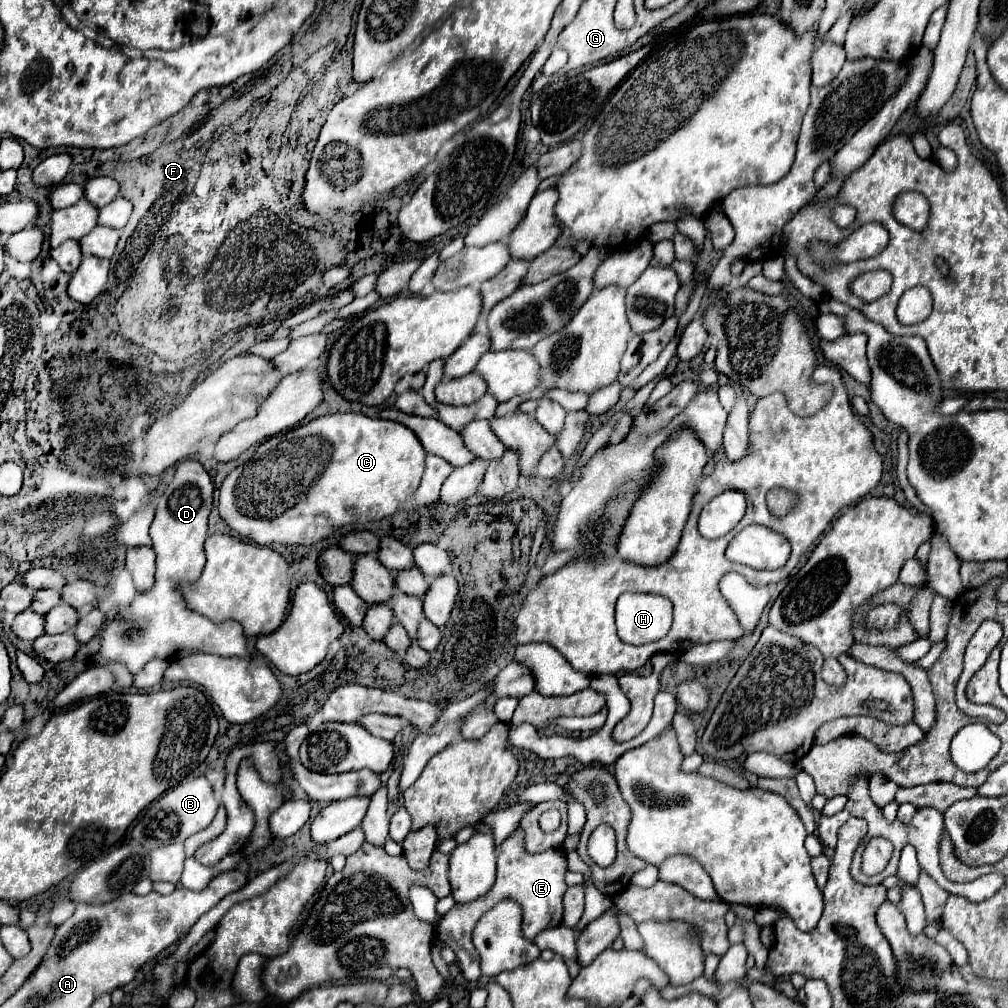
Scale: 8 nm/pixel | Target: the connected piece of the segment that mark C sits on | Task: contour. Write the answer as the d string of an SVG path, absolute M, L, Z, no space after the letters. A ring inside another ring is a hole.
M332 414L332 416L322 416L322 418L316 418L304 426L298 426L298 428L292 428L288 430L286 434L280 434L280 436L274 436L266 442L262 442L254 456L234 468L226 480L222 482L220 486L220 500L218 500L218 510L220 510L220 516L226 520L226 524L236 530L240 536L244 538L250 538L254 540L256 544L272 544L272 542L280 542L280 544L314 544L330 534L334 534L336 530L340 530L342 526L346 524L366 524L366 522L374 522L374 520L382 520L382 518L388 518L392 514L396 514L400 510L400 504L410 498L418 484L420 484L420 478L422 478L422 472L424 472L424 458L426 458L426 452L422 448L422 444L418 444L418 438L414 436L414 432L410 428L406 428L404 424L398 424L398 422L390 422L390 420L382 420L382 418L370 418L370 416L364 416L364 414Z

